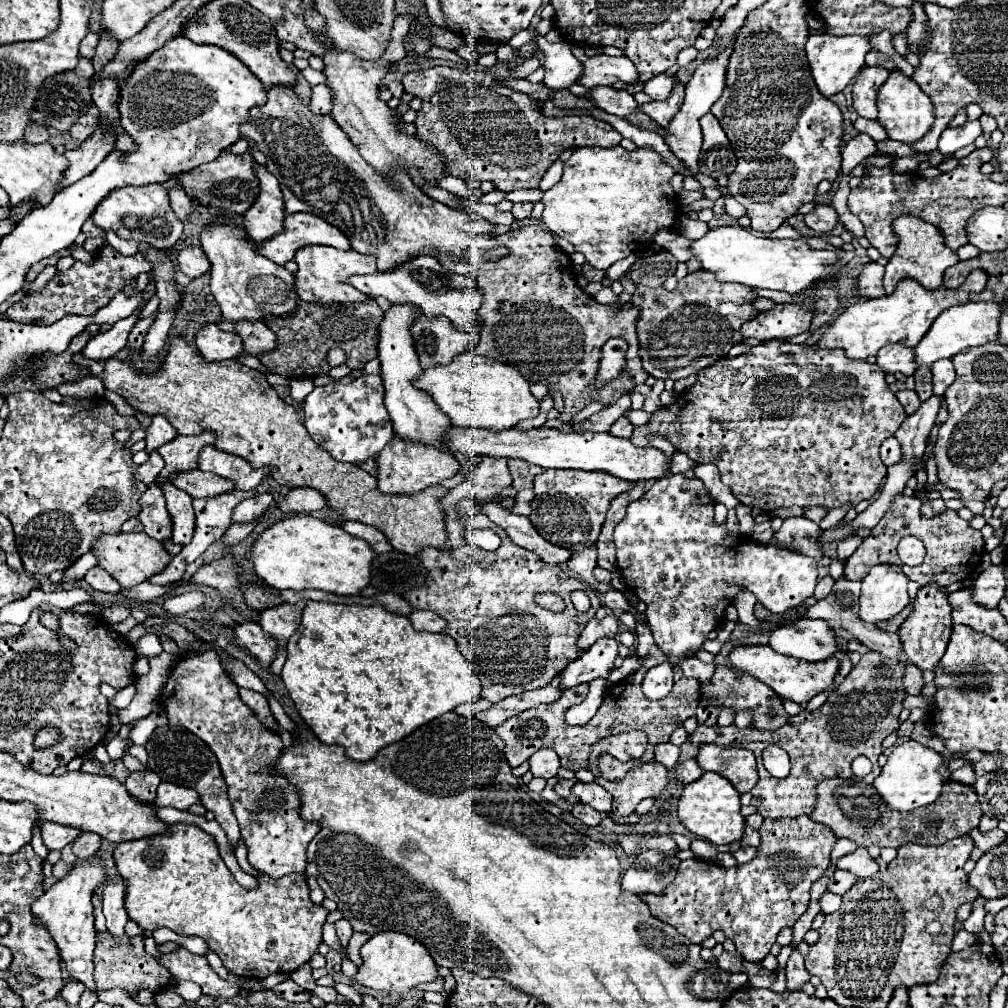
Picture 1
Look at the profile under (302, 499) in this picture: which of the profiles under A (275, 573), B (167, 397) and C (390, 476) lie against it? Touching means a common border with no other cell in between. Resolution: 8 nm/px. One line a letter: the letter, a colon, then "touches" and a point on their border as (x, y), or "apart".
A: touches (298, 514)
B: touches (313, 489)
C: apart

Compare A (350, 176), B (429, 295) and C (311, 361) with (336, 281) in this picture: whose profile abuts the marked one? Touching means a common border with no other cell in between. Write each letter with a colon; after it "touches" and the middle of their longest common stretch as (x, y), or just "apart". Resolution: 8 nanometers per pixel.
A: touches (367, 255)
B: touches (356, 287)
C: touches (332, 303)

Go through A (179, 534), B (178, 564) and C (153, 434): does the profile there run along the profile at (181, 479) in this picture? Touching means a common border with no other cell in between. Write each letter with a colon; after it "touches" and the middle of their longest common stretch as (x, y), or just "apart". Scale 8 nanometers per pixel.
A: touches (181, 489)
B: touches (214, 495)
C: apart

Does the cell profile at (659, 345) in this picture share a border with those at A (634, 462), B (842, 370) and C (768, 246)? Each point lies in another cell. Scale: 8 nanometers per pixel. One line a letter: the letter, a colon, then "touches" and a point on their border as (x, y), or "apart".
A: apart
B: touches (710, 365)
C: touches (726, 282)

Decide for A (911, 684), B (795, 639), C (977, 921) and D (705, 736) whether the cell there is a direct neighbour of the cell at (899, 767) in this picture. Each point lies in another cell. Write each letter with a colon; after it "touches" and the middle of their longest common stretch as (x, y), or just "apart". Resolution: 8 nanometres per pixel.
A: apart
B: apart
C: apart
D: touches (877, 776)

